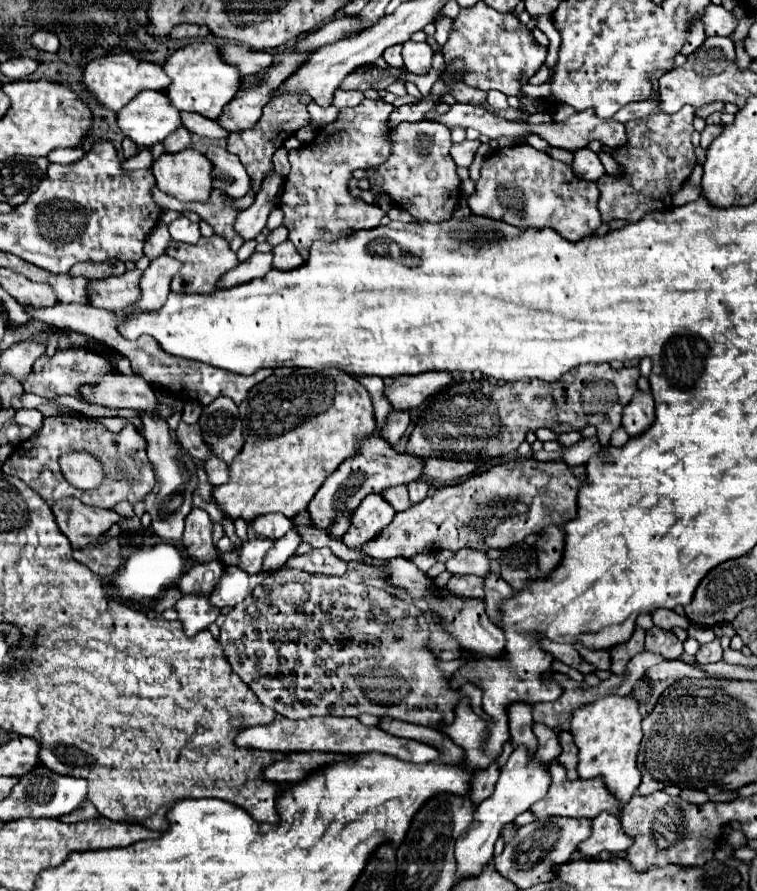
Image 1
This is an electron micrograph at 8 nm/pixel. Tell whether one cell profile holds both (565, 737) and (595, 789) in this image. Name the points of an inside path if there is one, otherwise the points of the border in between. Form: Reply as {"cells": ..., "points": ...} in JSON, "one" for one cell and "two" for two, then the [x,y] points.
{"cells":"two","points":[[556,761],[562,763],[563,766],[566,766],[569,780],[579,778]]}

